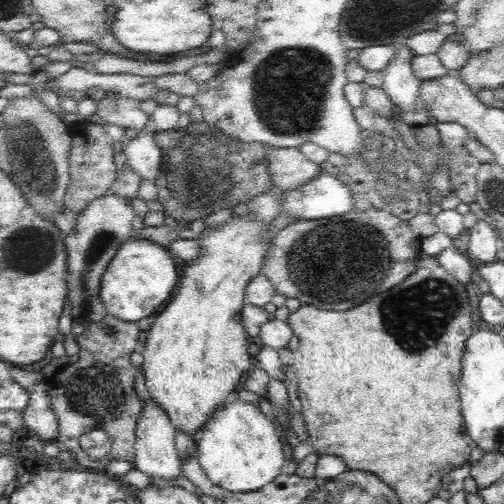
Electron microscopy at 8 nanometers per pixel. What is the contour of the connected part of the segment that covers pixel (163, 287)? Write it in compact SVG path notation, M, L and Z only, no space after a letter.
M128 240L124 242L111 264L104 272L100 298L108 315L117 316L124 322L136 323L146 316L156 315L174 295L178 282L178 270L174 268L174 260L166 247L150 240Z

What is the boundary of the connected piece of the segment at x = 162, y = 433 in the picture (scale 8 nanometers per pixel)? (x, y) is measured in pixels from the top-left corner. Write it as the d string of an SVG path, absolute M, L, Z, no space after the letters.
M149 399L143 404L143 411L139 412L138 427L135 430L135 460L133 468L144 472L154 478L170 480L183 476L181 459L178 457L178 450L174 446L176 431L164 414L160 406L156 406L154 399Z

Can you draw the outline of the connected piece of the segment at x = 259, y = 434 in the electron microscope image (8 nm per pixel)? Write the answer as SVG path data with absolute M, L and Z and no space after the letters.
M238 398L216 409L196 444L199 465L216 487L237 493L254 492L281 474L280 468L284 464L282 442L270 419L259 406Z

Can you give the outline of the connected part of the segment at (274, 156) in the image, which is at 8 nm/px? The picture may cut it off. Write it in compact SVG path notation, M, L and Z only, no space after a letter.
M269 147L266 155L271 181L281 191L296 190L322 171L320 165L308 160L296 147Z

